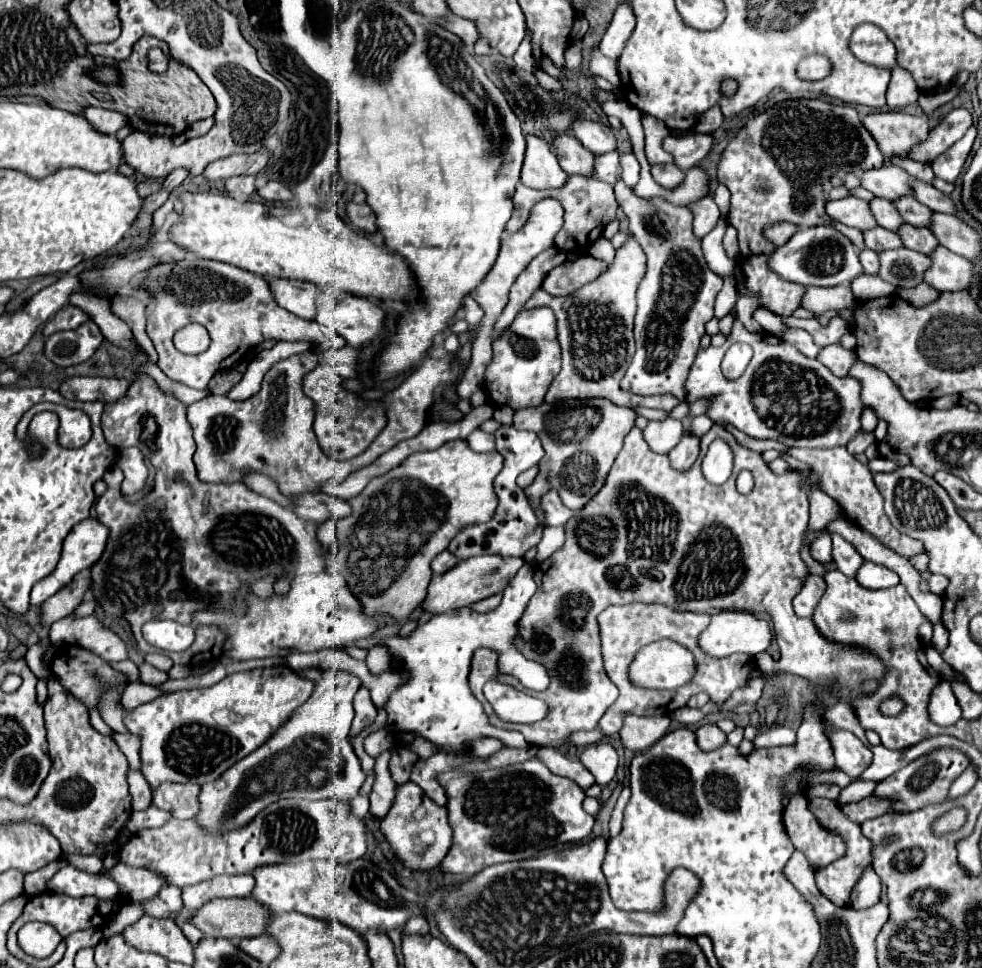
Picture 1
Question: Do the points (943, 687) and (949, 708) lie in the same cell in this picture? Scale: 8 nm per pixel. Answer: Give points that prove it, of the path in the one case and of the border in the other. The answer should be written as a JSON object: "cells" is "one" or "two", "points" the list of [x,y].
{"cells":"one","points":[[946,698]]}

